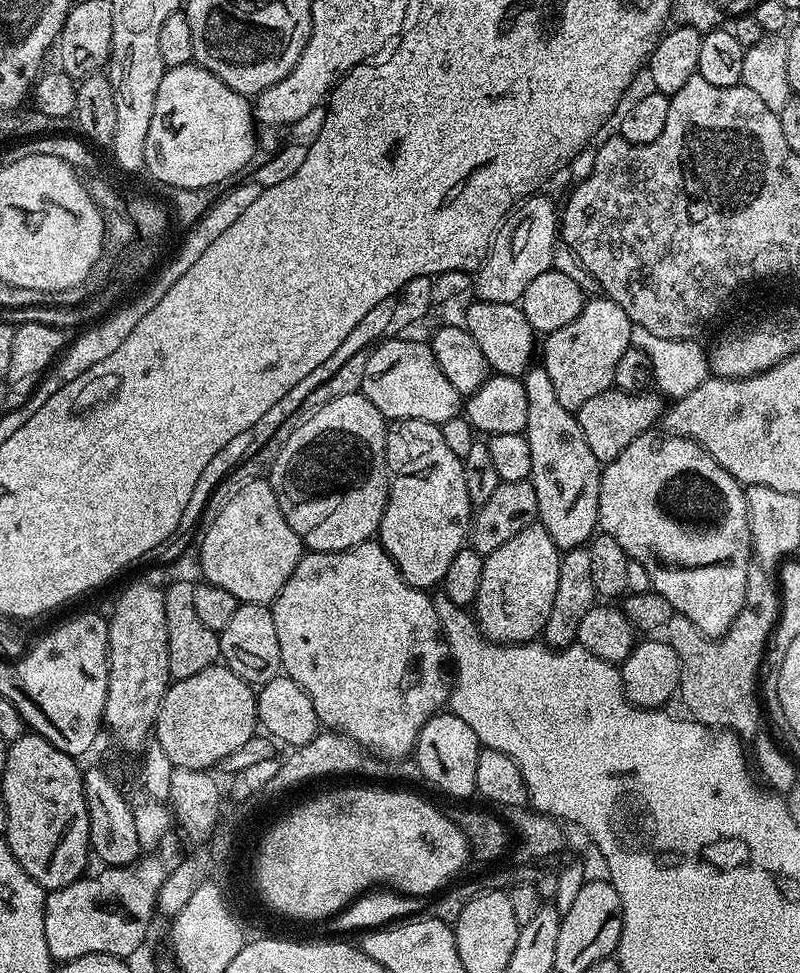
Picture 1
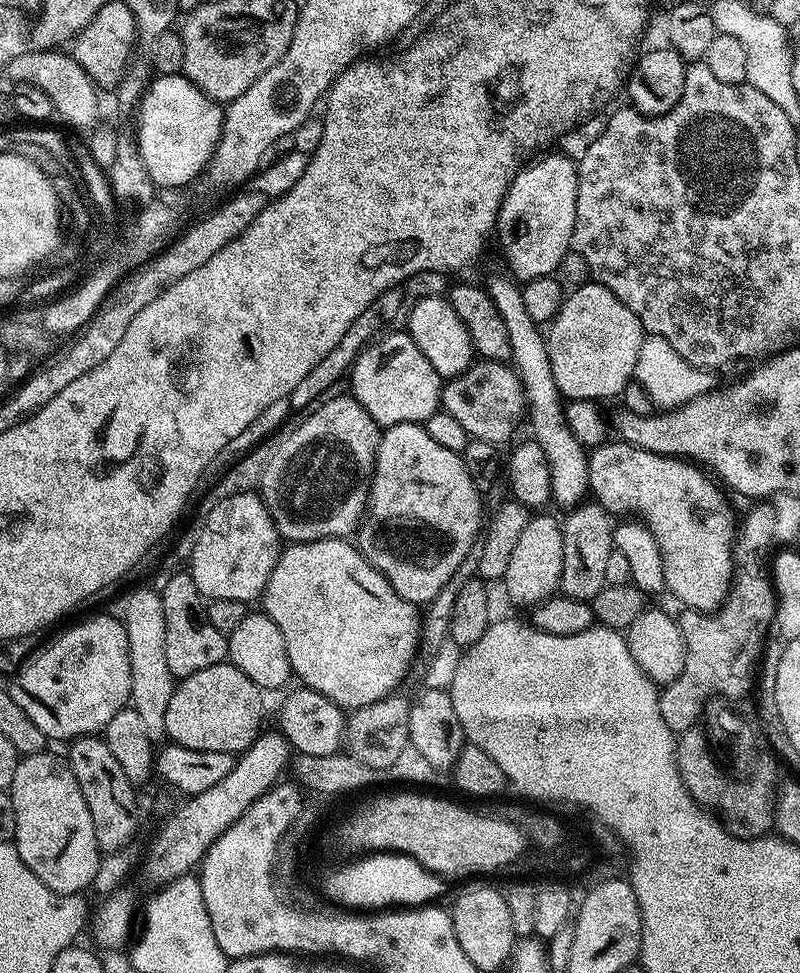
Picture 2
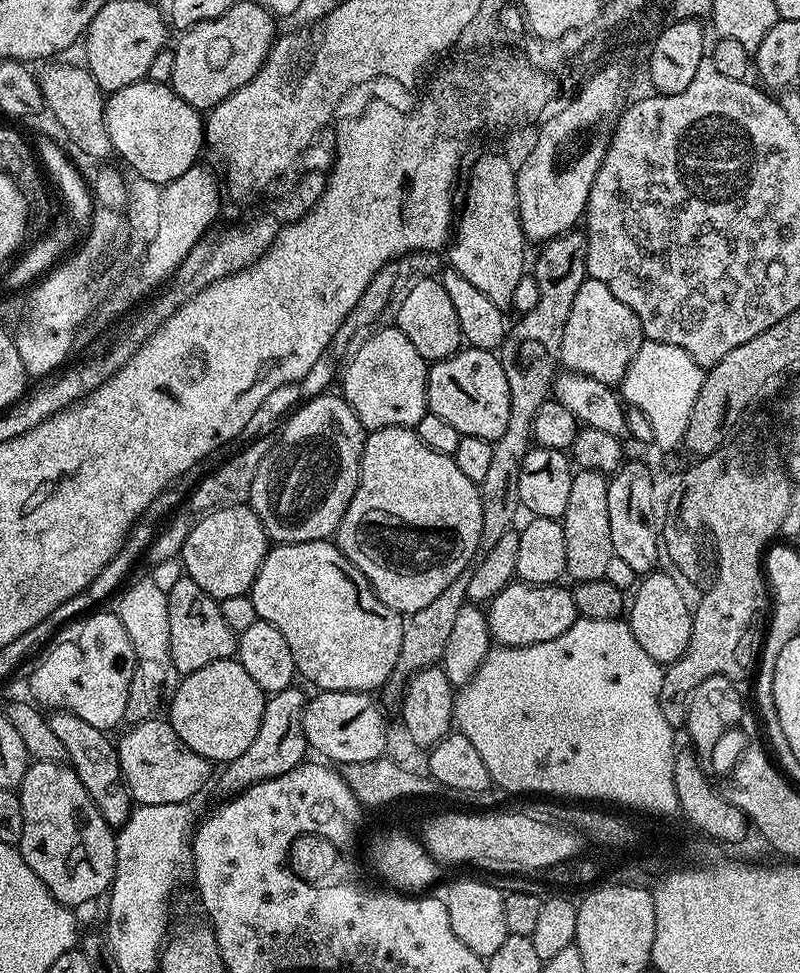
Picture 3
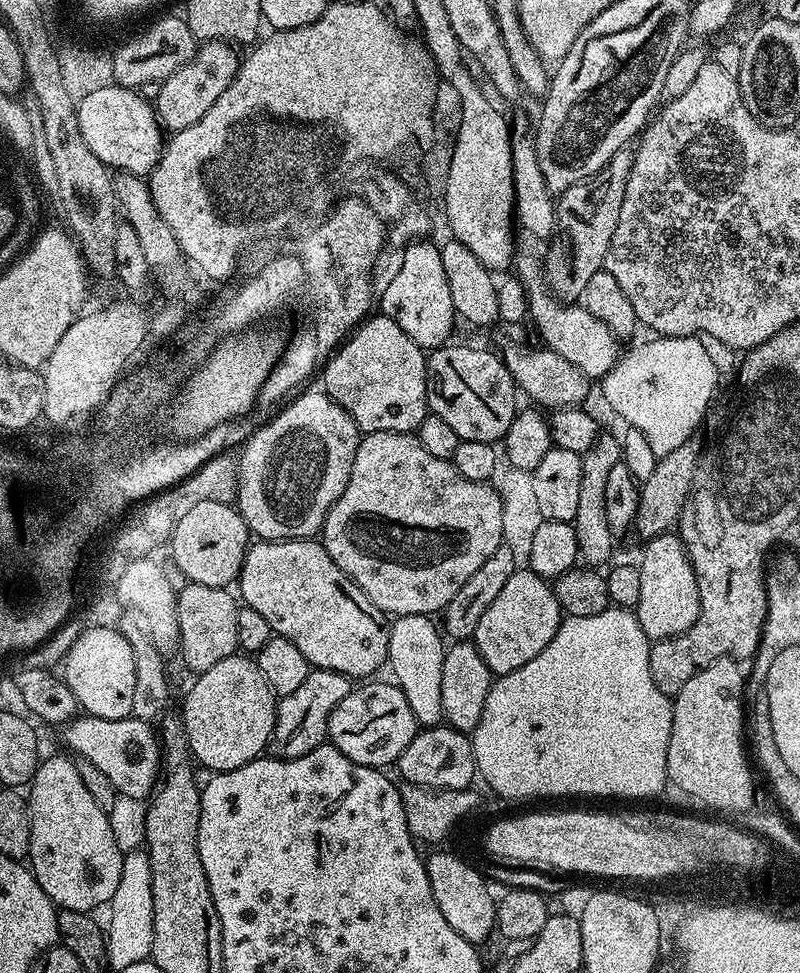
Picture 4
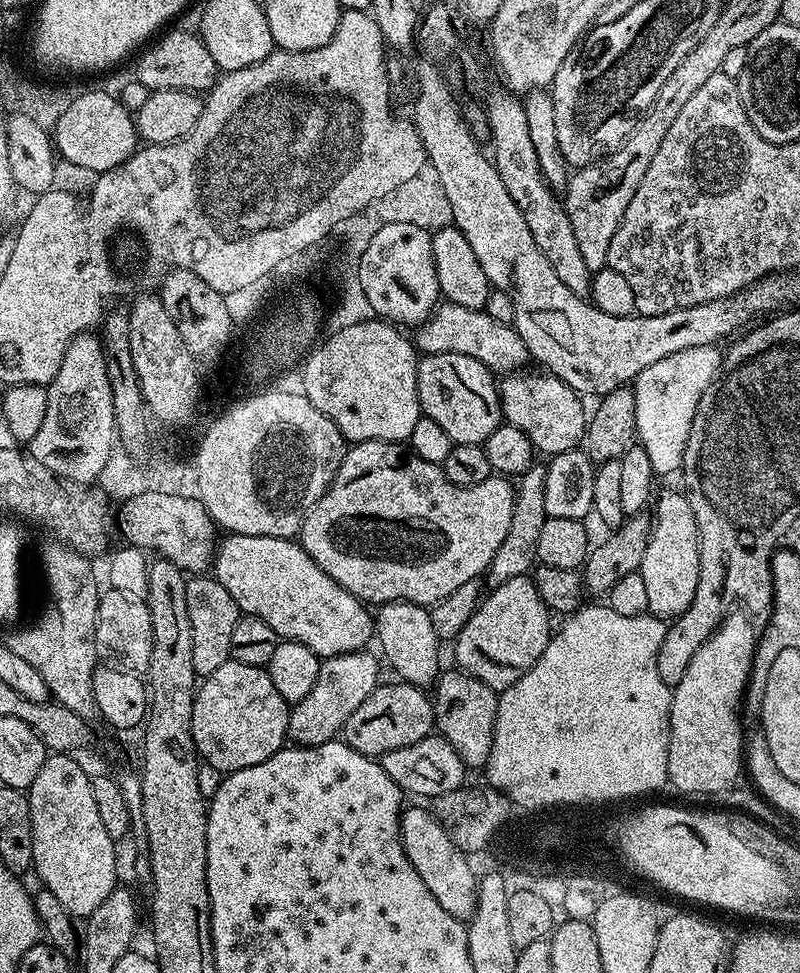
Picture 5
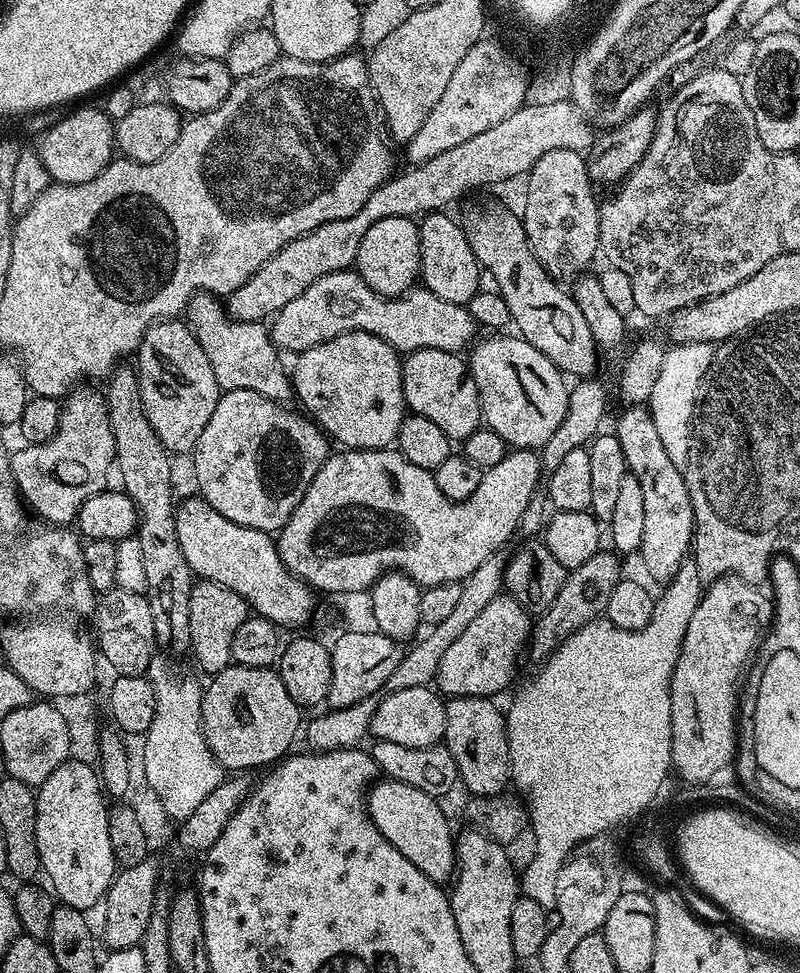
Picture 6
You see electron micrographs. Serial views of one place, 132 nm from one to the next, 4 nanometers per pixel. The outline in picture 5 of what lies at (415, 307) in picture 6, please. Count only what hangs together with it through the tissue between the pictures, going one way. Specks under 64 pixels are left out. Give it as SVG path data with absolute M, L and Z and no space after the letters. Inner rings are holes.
M447 302L441 303L432 311L431 316L415 329L414 344L421 353L424 354L466 354L466 358L478 358L478 362L485 364L494 374L516 374L525 367L524 363L529 363L530 357L528 355L528 347L526 342L522 342L522 338L516 333L515 327L511 324L503 324L502 322L494 322L494 318L490 318L483 310L470 310L466 306L458 306L457 304L449 304Z

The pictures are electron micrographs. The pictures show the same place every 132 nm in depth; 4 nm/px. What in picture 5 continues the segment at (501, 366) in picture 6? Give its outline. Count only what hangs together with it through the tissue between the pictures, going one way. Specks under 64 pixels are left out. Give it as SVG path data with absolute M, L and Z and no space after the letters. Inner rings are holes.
M539 371L527 372L508 374L499 381L503 419L518 426L518 430L522 430L530 438L533 449L537 453L545 452L545 457L551 458L577 447L585 439L585 429L590 417L587 411L584 413L585 401L581 393L575 392L557 376L541 374Z

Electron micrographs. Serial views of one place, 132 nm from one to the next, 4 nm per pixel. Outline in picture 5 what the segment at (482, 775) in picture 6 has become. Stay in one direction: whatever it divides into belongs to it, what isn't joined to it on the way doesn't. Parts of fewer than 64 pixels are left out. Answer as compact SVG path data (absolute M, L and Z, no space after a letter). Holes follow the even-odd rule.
M447 670L439 673L435 681L436 696L431 697L434 724L439 735L443 736L450 746L462 758L465 769L483 769L490 758L492 739L494 738L494 726L496 725L496 701L498 694L486 682L468 672Z

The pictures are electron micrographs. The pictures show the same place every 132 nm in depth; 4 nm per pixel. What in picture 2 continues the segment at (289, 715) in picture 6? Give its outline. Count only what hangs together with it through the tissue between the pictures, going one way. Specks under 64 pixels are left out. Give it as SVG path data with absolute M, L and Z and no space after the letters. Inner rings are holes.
M230 662L206 666L206 670L198 670L198 674L190 674L173 687L170 706L166 706L166 730L168 740L173 744L181 744L190 750L222 750L239 754L254 743L261 735L260 719L264 716L264 700L262 689L242 670L238 670Z

